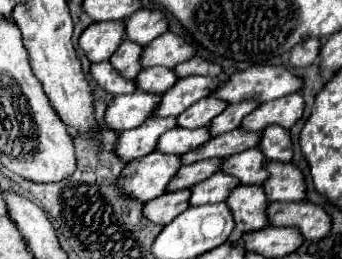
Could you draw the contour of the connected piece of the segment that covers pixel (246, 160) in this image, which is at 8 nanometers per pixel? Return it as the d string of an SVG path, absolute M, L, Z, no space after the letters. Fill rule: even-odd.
M250 148L246 152L234 154L224 160L222 172L236 176L240 184L262 184L270 178L270 172L266 170L266 156L260 148Z

